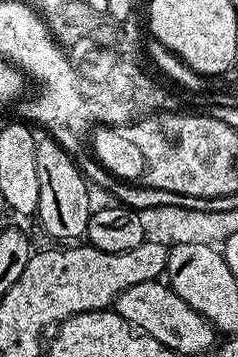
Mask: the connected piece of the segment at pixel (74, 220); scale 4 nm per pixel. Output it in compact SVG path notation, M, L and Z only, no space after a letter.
M40 137L36 140L34 162L38 165L38 223L53 240L79 240L76 238L79 235L81 238L88 229L90 187L76 161L56 143L55 139Z

